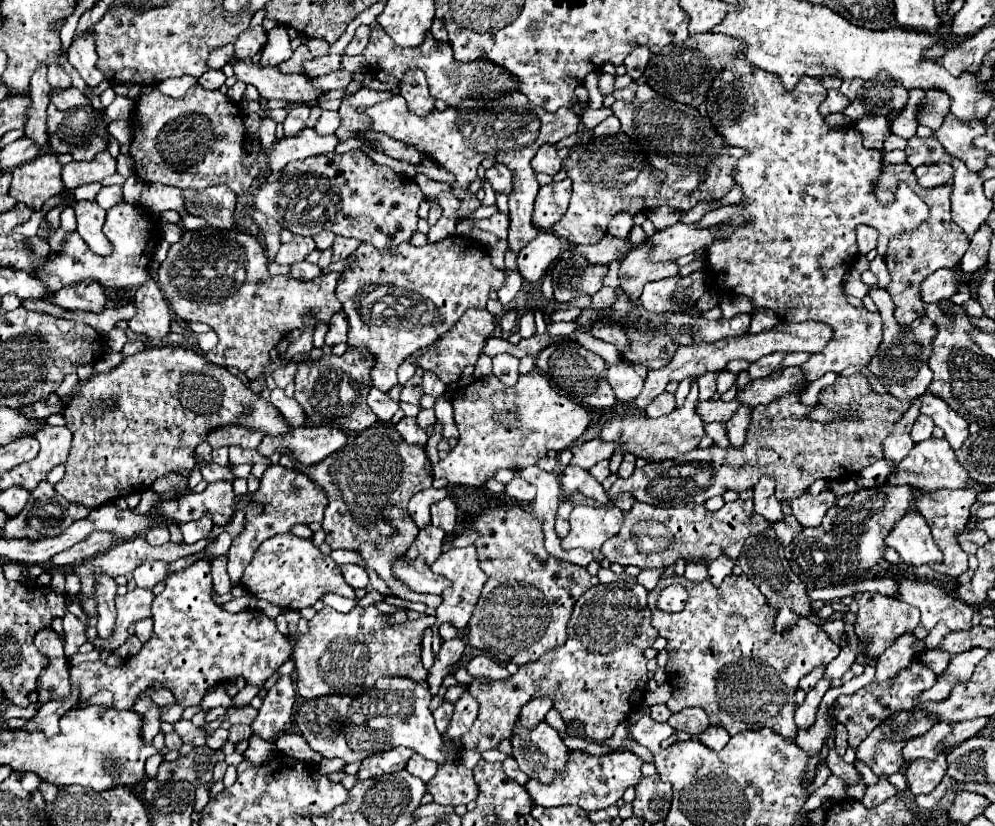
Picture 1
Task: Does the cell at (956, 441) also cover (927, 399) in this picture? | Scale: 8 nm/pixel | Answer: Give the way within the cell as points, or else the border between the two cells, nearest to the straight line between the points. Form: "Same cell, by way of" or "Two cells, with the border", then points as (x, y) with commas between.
Same cell, by way of (948, 429), (943, 415)

